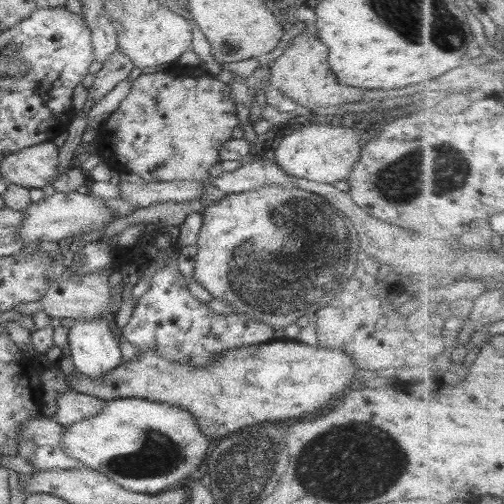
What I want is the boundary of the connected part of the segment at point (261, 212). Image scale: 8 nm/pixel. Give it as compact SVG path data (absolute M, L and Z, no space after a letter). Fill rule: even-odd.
M266 185L248 192L224 195L218 202L203 208L202 214L202 226L195 245L198 248L198 253L194 257L196 260L193 272L194 280L208 290L212 296L228 302L232 306L230 312L242 314L242 316L246 316L250 320L256 320L256 322L269 324L274 330L286 328L287 323L296 322L304 315L310 316L318 312L321 307L325 307L329 302L332 302L337 294L343 291L349 279L355 273L356 262L360 253L357 230L351 222L345 220L343 212L340 212L328 199L319 194L300 190L298 187L283 189L276 185Z

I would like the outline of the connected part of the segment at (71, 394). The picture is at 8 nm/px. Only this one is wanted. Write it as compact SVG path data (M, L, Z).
M67 388L56 399L56 412L53 416L58 424L67 427L73 422L80 422L84 419L96 416L103 410L106 401L76 392L72 388Z

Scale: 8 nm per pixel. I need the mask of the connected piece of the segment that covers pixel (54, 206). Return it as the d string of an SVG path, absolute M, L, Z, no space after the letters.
M55 192L45 196L40 202L31 203L24 212L24 220L18 227L18 238L26 244L31 242L58 242L85 232L97 232L99 228L114 220L114 214L94 195L74 192Z

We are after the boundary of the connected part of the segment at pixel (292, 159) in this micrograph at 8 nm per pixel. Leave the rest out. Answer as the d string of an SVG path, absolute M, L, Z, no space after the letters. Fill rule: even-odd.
M314 124L304 126L286 135L275 151L274 162L288 176L304 178L323 183L344 181L352 172L362 150L360 134L346 126L326 126Z

